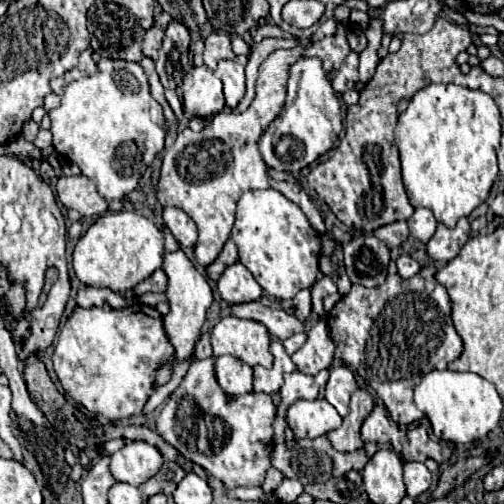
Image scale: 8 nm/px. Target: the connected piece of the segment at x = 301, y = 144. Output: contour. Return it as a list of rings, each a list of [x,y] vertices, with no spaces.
[[[301,57],[289,69],[287,101],[281,109],[281,115],[277,115],[277,119],[267,127],[261,137],[259,149],[265,163],[277,171],[301,171],[333,147],[339,131],[341,105],[327,73],[321,67],[321,61],[317,57]]]

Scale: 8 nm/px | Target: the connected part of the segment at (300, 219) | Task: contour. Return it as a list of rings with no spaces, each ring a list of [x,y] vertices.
[[[275,189],[241,195],[231,237],[239,249],[239,261],[253,273],[269,297],[291,299],[297,291],[309,289],[319,277],[319,233],[309,225],[303,211]]]

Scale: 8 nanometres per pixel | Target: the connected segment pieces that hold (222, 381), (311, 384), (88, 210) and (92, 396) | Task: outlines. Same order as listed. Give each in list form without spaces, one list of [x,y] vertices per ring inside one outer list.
[[[221,355],[215,361],[215,373],[217,373],[217,381],[219,385],[225,389],[225,393],[229,395],[243,395],[253,391],[253,369],[233,357],[233,355]]]
[[[299,371],[285,375],[285,383],[281,387],[281,405],[289,407],[299,399],[317,399],[317,385],[311,375],[303,375]]]
[[[83,175],[77,177],[59,177],[57,197],[67,209],[79,211],[83,217],[101,215],[107,211],[107,201],[97,193],[95,183]]]
[[[135,303],[133,307],[125,309],[77,307],[59,333],[53,353],[53,367],[63,389],[85,409],[99,413],[107,419],[125,419],[131,415],[139,415],[147,399],[155,393],[155,369],[161,365],[161,359],[169,355],[173,355],[173,347],[167,341],[161,315],[153,307],[141,303]]]

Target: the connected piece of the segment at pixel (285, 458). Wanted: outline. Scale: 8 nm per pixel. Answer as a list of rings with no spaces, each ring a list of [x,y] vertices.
[[[323,435],[317,439],[297,439],[295,445],[289,449],[287,445],[275,445],[271,451],[271,465],[275,469],[279,469],[287,479],[297,479],[303,485],[309,483],[325,483],[327,479],[331,479],[333,475],[339,477],[351,469],[361,471],[367,463],[367,455],[365,449],[359,449],[355,453],[339,453],[333,449],[331,441]]]

